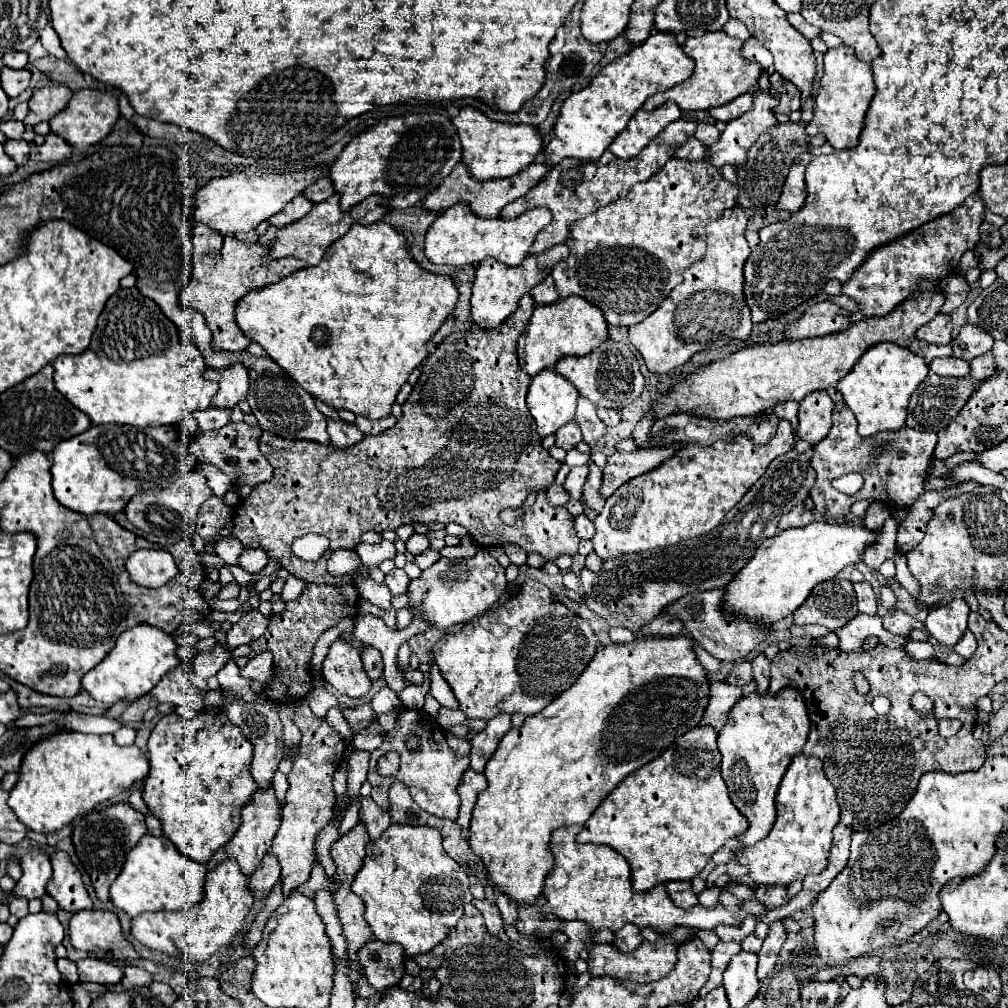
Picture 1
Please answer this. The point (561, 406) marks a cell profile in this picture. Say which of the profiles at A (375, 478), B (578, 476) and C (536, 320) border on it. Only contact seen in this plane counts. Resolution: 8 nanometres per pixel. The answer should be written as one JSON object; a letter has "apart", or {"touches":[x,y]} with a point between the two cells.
{"A":{"touches":[529,411]},"B":"apart","C":{"touches":[542,369]}}

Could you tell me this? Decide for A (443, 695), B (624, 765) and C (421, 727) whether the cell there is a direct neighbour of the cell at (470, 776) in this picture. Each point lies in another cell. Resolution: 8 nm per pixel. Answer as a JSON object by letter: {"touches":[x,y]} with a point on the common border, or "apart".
{"A":"apart","B":{"touches":[475,803]},"C":{"touches":[457,792]}}

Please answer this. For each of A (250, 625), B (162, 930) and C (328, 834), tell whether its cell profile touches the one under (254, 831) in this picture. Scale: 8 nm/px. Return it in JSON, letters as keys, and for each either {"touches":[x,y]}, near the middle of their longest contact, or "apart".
{"A":"apart","B":{"touches":[238,865]},"C":"apart"}

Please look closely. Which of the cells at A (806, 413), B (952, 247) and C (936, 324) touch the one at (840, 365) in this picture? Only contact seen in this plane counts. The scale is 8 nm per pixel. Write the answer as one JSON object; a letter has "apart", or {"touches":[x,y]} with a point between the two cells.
{"A":{"touches":[810,393]},"B":{"touches":[895,307]},"C":{"touches":[926,323]}}

